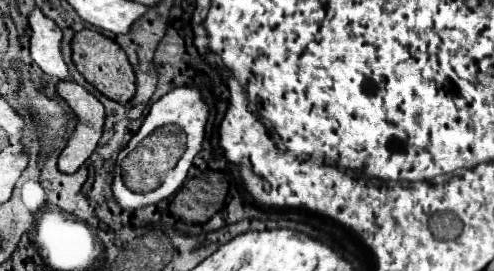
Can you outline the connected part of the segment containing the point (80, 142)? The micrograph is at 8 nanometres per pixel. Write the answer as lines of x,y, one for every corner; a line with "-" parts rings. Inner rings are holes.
59,82
57,92
79,118
75,132
71,132
67,148
59,156
59,170
65,174
75,174
99,144
99,138
103,134
105,110
103,104
77,82

